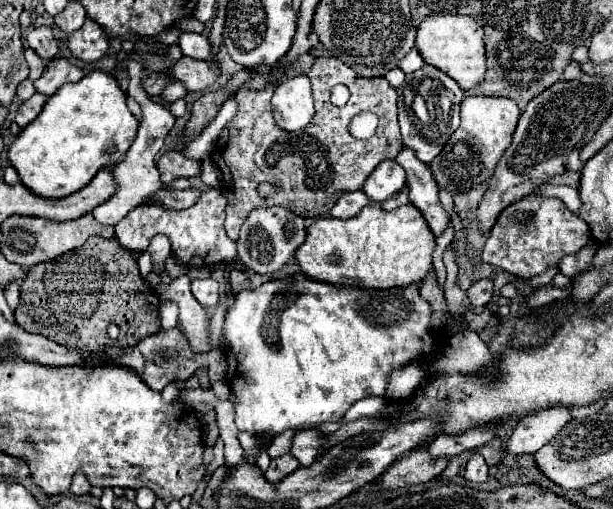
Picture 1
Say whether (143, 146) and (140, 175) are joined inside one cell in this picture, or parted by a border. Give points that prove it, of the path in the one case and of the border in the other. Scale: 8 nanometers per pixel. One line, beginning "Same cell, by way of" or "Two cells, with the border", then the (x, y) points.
Same cell, by way of (133, 160)

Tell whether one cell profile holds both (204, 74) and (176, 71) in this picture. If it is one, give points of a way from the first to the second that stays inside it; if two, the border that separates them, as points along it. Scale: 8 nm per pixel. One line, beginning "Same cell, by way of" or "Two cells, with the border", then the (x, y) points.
Same cell, by way of (201, 68)

